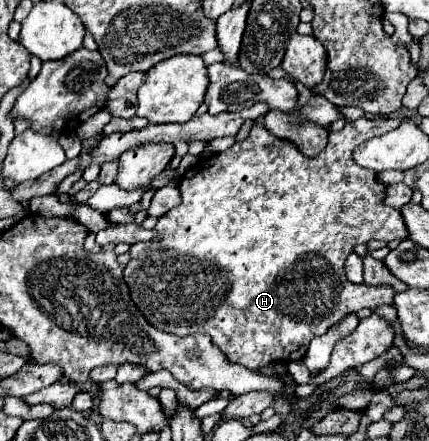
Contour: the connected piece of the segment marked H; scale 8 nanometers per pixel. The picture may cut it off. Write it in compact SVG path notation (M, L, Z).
M359 118L355 122L347 122L343 130L339 132L331 132L329 134L329 142L327 148L321 150L315 158L305 158L291 142L287 140L279 140L273 134L269 134L261 124L255 124L249 132L249 138L243 142L235 142L229 150L219 152L215 156L211 156L207 160L207 164L193 174L191 178L185 176L179 182L179 190L181 190L181 198L183 202L175 208L171 208L167 214L163 214L157 224L155 224L155 232L157 236L149 242L139 242L133 244L129 248L131 260L123 270L123 278L129 286L129 294L131 300L135 302L135 306L139 308L139 312L147 318L149 324L153 324L157 330L175 334L175 336L189 336L195 332L207 332L211 338L217 338L217 346L223 350L223 354L237 364L243 364L245 368L259 368L259 366L267 366L271 362L291 362L291 360L301 360L307 354L309 342L315 336L323 336L333 324L337 324L345 314L351 312L359 312L361 308L377 308L381 304L393 304L393 296L395 290L391 286L367 286L367 284L353 284L345 278L345 258L353 252L353 246L359 242L369 242L373 238L387 238L387 240L401 240L407 238L407 230L401 218L399 210L391 210L389 206L383 204L385 198L385 186L377 180L377 174L371 170L365 170L357 164L353 164L353 150L355 146L359 146L361 142L373 138L373 136L381 136L393 128L397 128L401 124L399 118L387 118L387 120L367 120L367 118Z

